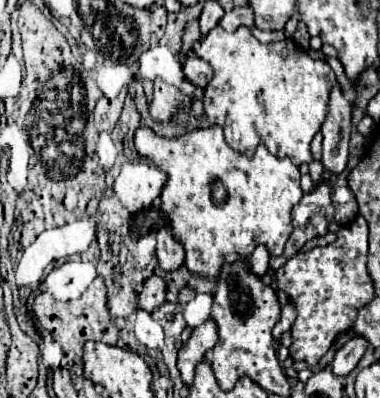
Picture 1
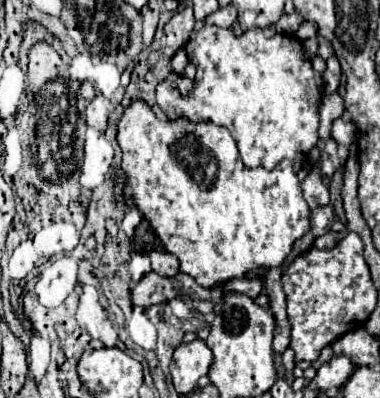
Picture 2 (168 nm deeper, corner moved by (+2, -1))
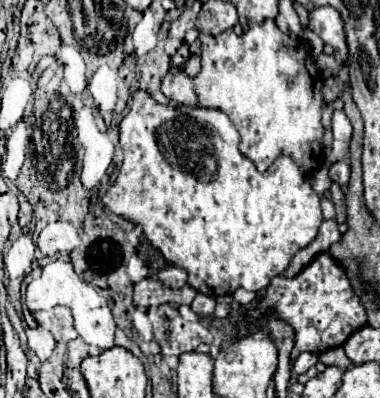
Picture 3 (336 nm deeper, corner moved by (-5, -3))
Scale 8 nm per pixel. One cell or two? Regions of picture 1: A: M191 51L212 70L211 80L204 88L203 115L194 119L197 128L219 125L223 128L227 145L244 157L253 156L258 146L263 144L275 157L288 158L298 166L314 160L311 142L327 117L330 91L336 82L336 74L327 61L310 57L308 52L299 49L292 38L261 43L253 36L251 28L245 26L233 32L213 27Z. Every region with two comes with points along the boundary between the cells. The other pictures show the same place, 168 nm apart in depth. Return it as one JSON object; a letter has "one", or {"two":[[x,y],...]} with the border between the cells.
{"A":"one"}

